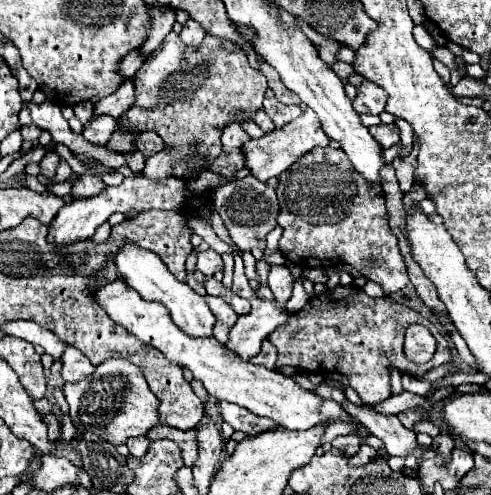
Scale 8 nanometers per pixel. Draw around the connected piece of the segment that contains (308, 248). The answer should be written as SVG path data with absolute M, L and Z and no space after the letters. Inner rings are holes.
M316 147L304 153L292 167L278 177L278 199L298 199L298 213L284 201L278 225L284 229L280 253L300 269L334 267L340 261L352 265L366 279L378 283L386 295L408 285L406 263L398 239L384 219L386 207L382 195L376 195L348 163L344 151Z

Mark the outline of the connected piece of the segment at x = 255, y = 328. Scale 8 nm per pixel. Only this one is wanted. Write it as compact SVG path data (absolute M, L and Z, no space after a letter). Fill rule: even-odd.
M234 255L234 263L236 263L236 265L234 265L234 285L232 285L232 289L234 289L240 297L246 297L246 299L250 301L252 309L250 309L250 313L238 317L236 325L232 327L230 343L226 343L226 347L228 347L230 351L234 351L236 355L240 355L242 359L250 359L250 357L254 357L254 355L260 351L260 345L262 345L262 341L266 339L266 335L270 335L276 327L280 327L282 323L288 321L288 311L286 311L286 307L284 307L282 303L278 303L276 299L272 299L272 301L260 299L260 297L248 287L248 277L244 275L244 263L242 263L242 257L240 257L240 255Z

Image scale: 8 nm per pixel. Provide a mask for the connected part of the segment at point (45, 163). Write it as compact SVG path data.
M48 151L42 161L40 161L40 173L46 177L46 179L52 179L56 175L56 169L60 167L60 155L56 151Z

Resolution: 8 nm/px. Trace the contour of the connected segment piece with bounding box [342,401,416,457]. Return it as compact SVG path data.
M346 401L342 407L352 419L364 423L368 431L384 441L388 455L416 455L416 435L414 431L406 429L396 415L380 415L368 405L354 405L350 401Z

